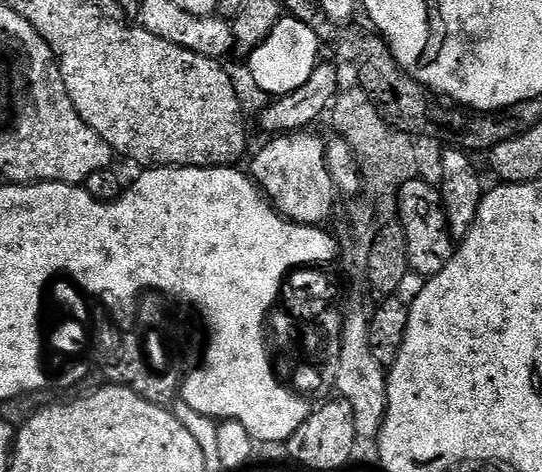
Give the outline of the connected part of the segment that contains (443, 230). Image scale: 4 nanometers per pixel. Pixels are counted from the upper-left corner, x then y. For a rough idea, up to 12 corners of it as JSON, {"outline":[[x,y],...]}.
{"outline":[[403,183],[397,217],[410,270],[439,275],[455,252],[440,188]]}

